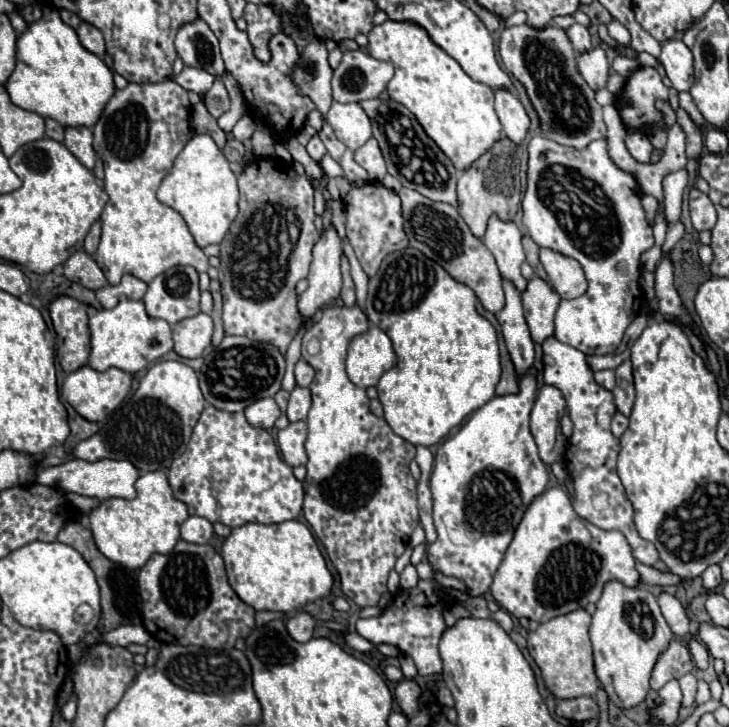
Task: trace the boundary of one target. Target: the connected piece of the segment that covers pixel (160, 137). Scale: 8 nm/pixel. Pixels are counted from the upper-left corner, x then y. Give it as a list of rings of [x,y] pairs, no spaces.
[[[162,81],[162,83],[128,83],[124,89],[116,89],[112,99],[106,103],[98,123],[94,125],[94,151],[104,161],[104,189],[108,193],[108,203],[102,211],[102,237],[98,251],[94,255],[98,267],[106,275],[106,279],[116,285],[124,273],[130,273],[144,283],[150,283],[156,275],[164,273],[164,269],[170,269],[174,265],[192,265],[198,273],[208,271],[208,257],[202,253],[202,249],[194,243],[194,237],[190,235],[184,219],[174,209],[162,205],[156,199],[156,191],[172,167],[176,155],[186,145],[186,141],[192,137],[190,131],[190,101],[188,91],[180,89],[174,81]]]

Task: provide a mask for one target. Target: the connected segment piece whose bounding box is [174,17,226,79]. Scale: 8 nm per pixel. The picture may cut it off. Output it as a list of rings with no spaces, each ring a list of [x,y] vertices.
[[[194,19],[184,23],[176,33],[176,51],[184,65],[198,67],[220,79],[224,75],[224,61],[220,55],[220,47],[216,35],[208,27],[204,19]]]

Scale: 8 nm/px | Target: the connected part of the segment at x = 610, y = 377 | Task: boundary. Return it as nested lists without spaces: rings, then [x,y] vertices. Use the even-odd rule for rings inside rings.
[[[606,369],[606,371],[596,371],[596,373],[594,373],[594,379],[596,379],[596,383],[602,385],[604,389],[610,389],[610,391],[614,389],[614,371],[608,371],[608,369]]]

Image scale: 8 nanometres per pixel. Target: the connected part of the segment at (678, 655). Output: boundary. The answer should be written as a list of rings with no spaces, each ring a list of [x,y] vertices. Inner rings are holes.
[[[672,641],[672,645],[660,655],[660,661],[652,671],[650,687],[654,691],[660,691],[660,687],[664,687],[668,681],[680,679],[690,671],[692,671],[692,657],[688,653],[688,647],[684,647],[678,641]]]

